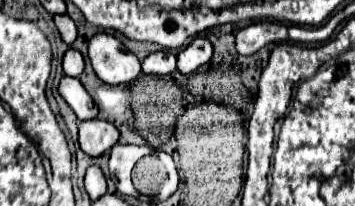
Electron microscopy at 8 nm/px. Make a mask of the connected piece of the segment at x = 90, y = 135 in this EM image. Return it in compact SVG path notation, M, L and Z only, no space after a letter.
M98 118L84 120L78 126L78 144L82 152L86 152L88 156L104 154L118 142L118 138L120 138L120 132L116 130L116 126Z

